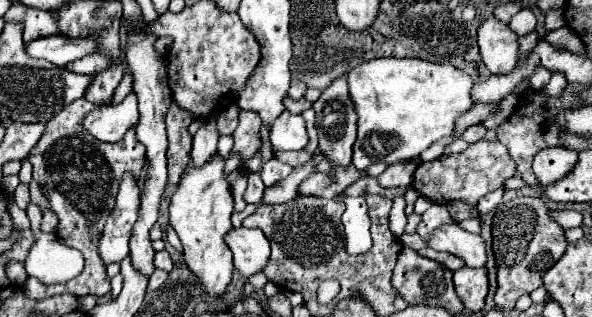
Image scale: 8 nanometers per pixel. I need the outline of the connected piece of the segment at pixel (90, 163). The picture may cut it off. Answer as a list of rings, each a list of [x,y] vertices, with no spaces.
[[[85,98],[77,99],[73,104],[65,106],[59,114],[55,114],[47,122],[45,134],[29,154],[29,162],[33,164],[33,180],[41,186],[49,202],[49,208],[59,218],[59,228],[57,228],[59,240],[71,248],[77,248],[85,256],[85,270],[77,278],[65,284],[45,286],[37,278],[29,276],[23,290],[33,300],[45,300],[49,296],[63,292],[73,292],[75,296],[93,294],[103,298],[111,292],[105,262],[97,252],[97,240],[101,238],[101,228],[105,226],[105,220],[113,210],[121,176],[127,170],[139,176],[141,168],[145,166],[145,146],[135,138],[135,132],[131,130],[123,136],[123,140],[115,144],[93,140],[93,136],[81,132],[81,116],[85,116],[85,112],[91,112],[97,107],[99,106],[88,102]]]

